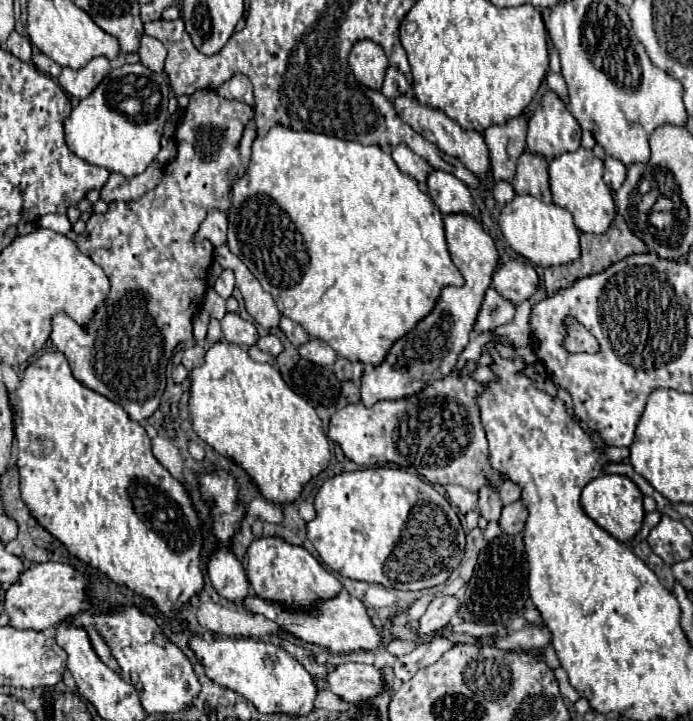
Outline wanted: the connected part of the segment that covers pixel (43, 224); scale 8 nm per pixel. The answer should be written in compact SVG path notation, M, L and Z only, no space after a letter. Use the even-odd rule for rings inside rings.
M47 214L47 216L39 218L37 226L39 228L49 228L49 230L59 232L59 234L67 234L71 230L71 222L67 220L67 216L61 216L61 214Z

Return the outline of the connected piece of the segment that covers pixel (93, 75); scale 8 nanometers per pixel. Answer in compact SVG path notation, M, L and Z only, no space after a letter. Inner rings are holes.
M105 56L93 58L85 68L81 70L73 70L73 68L63 68L63 72L59 74L59 84L61 88L69 94L75 96L79 100L87 98L97 84L111 72L111 64Z

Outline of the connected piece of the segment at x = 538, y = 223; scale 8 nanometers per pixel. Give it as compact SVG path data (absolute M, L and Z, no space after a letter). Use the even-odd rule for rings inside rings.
M515 196L501 210L499 228L517 254L543 268L567 264L579 256L579 230L573 224L573 216L557 204L545 204L533 196Z

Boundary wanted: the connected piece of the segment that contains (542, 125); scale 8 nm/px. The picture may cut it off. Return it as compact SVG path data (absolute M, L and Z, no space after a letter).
M545 92L529 118L527 150L547 160L581 146L581 126L555 92Z

